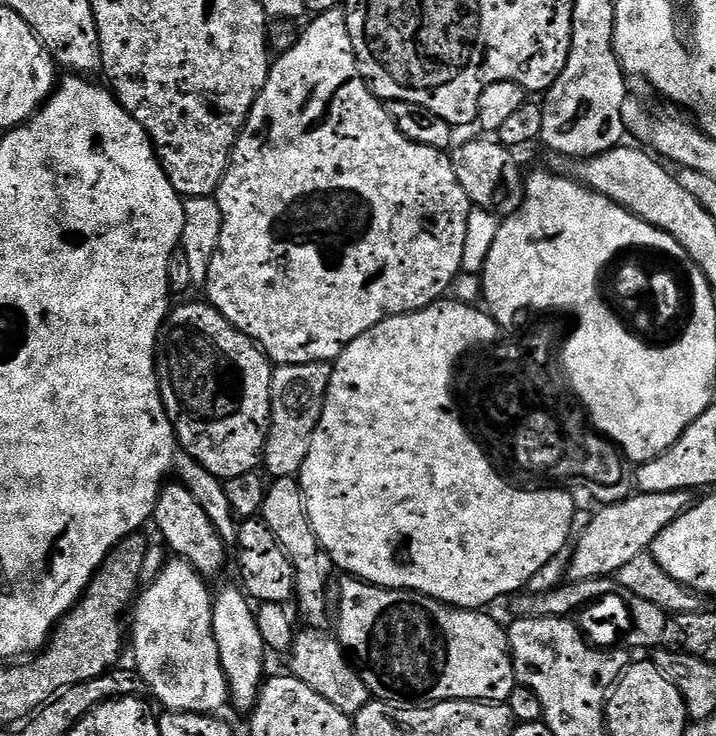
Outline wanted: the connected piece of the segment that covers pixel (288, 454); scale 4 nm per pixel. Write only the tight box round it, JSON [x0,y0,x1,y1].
[262,362,331,480]

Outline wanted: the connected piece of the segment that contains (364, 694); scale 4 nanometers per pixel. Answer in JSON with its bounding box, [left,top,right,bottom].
[287,627,370,717]

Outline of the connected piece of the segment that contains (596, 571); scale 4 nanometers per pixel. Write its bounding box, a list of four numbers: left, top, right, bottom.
[567,491,694,579]

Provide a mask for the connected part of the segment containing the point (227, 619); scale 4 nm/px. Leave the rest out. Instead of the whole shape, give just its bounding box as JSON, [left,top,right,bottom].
[212,587,266,714]

